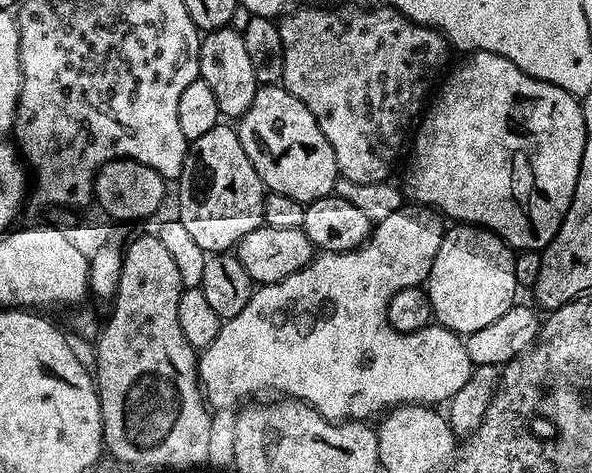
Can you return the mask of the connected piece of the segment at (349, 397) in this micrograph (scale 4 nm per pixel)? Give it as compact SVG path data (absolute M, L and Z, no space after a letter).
M401 205L393 213L389 213L389 217L385 217L380 223L374 224L367 240L354 251L325 251L316 254L311 263L305 265L305 269L301 269L297 273L289 273L289 277L285 277L276 283L256 286L252 290L245 309L241 309L241 313L237 313L237 317L226 320L220 326L217 337L213 337L210 345L198 352L199 385L208 408L214 409L216 412L218 412L217 410L232 410L231 412L234 412L240 405L246 404L248 401L258 400L260 397L286 397L298 399L301 403L308 403L314 411L332 421L371 421L371 418L374 420L376 417L382 416L392 407L440 405L439 403L443 405L451 400L454 394L469 381L473 368L473 364L469 361L469 353L465 353L463 339L452 338L451 351L447 351L449 332L446 327L428 325L415 332L398 332L397 329L393 329L389 325L387 320L389 301L393 301L393 297L399 290L426 284L427 275L433 269L433 257L437 257L437 249L441 249L441 241L443 240L445 223L440 212L422 205L410 206Z

